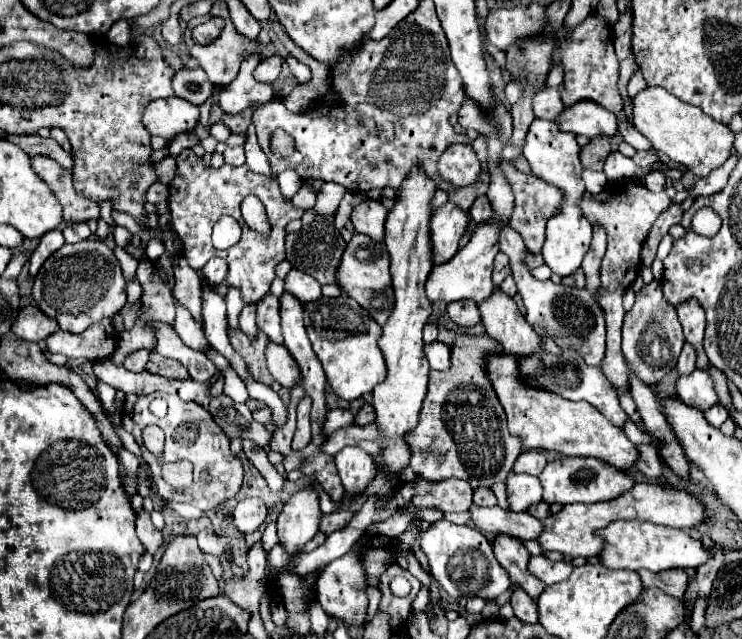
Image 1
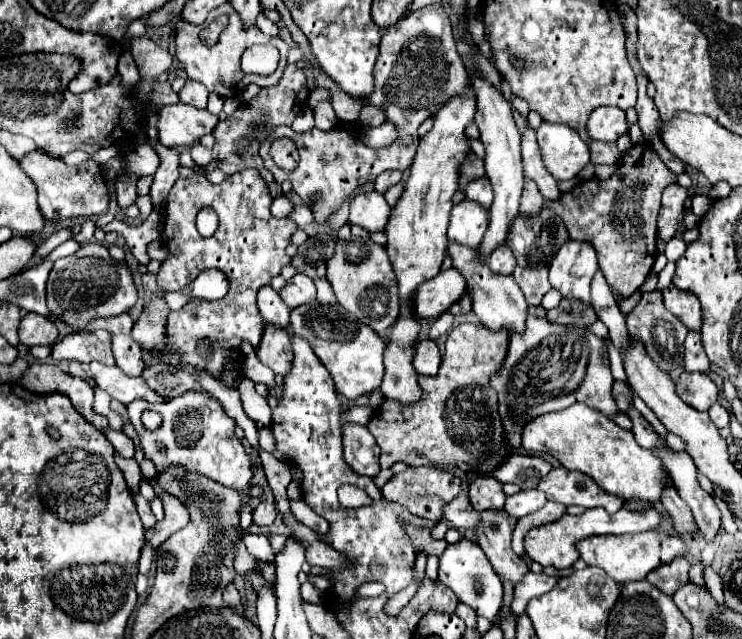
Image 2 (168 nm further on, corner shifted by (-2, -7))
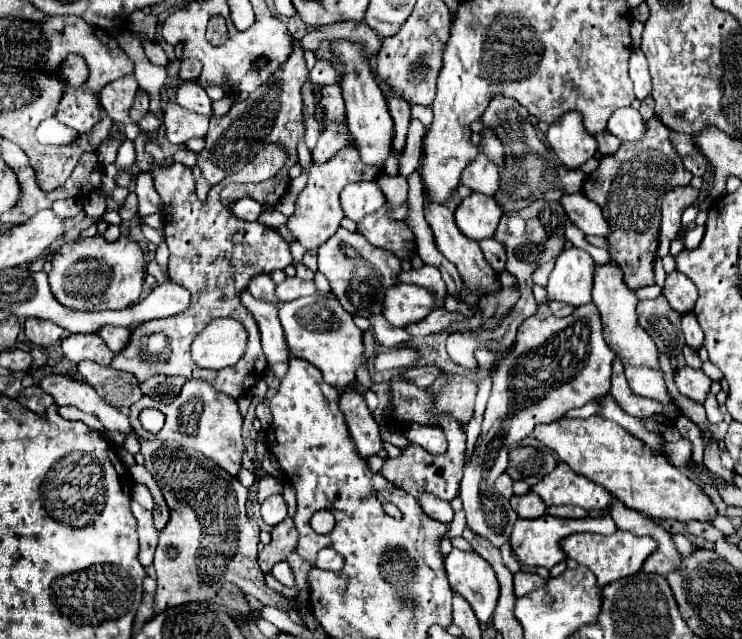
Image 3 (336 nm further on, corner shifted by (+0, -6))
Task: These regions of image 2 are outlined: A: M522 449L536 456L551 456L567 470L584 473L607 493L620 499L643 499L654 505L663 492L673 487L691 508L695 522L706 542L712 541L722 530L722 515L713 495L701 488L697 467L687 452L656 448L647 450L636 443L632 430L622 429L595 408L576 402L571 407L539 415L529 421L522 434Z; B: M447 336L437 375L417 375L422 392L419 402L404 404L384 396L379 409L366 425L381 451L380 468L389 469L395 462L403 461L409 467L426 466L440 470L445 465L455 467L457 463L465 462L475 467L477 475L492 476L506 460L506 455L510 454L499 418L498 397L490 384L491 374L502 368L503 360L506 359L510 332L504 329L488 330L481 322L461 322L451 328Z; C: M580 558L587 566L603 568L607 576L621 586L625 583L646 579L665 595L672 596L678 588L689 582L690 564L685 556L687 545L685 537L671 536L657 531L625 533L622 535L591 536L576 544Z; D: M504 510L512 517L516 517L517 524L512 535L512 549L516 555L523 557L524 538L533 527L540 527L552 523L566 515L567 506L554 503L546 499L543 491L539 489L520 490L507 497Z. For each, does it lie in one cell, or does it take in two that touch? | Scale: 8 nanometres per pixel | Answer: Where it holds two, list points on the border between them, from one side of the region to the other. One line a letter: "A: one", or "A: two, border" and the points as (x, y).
A: two, border (652, 450), (666, 469), (673, 486)
B: one
C: two, border (684, 556), (672, 558), (668, 562), (657, 566), (646, 578)
D: two, border (546, 501), (538, 509), (521, 516), (517, 520)

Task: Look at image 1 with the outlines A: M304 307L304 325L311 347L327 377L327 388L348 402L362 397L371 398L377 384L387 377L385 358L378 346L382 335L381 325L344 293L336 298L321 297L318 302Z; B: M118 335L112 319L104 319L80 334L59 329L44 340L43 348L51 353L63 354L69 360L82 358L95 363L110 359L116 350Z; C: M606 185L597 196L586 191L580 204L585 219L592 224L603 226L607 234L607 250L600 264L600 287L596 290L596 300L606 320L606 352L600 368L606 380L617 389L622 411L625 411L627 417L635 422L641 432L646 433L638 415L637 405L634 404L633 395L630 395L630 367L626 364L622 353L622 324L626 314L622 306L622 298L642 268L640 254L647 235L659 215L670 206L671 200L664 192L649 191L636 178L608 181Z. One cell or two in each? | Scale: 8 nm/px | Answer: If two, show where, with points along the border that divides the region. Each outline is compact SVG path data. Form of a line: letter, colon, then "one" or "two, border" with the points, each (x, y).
A: one
B: one
C: one

